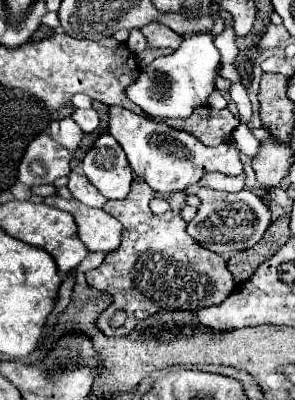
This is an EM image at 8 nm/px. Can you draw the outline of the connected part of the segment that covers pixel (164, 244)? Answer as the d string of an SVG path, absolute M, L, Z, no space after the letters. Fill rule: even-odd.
M135 178L131 182L131 192L125 200L109 200L103 206L105 212L123 222L121 246L109 252L103 264L87 272L85 276L89 286L115 298L111 310L105 310L97 322L99 330L107 336L125 336L151 314L159 314L159 310L197 312L201 308L215 306L231 296L237 288L225 260L219 254L199 246L199 242L195 242L187 234L187 222L181 218L187 192L183 190L159 194L171 204L171 210L161 216L153 216L153 212L149 210L149 200L155 196L155 190L151 190L141 178ZM119 310L123 310L127 318L119 328L115 328L111 326L111 320Z

